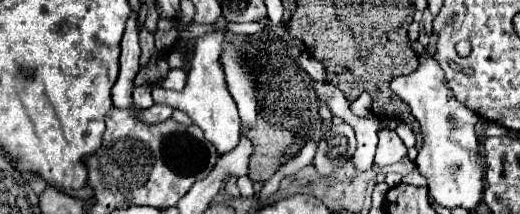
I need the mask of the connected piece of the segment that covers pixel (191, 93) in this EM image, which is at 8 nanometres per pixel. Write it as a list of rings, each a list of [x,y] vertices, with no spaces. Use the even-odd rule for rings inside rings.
[[[205,34],[205,36],[195,38],[193,56],[189,62],[189,80],[187,80],[185,90],[171,92],[171,90],[165,90],[163,86],[155,86],[153,100],[155,104],[165,104],[165,106],[183,110],[193,120],[193,124],[203,130],[205,138],[217,148],[217,152],[225,154],[229,148],[235,148],[235,144],[237,144],[235,134],[239,134],[241,122],[239,122],[237,106],[235,106],[231,94],[227,92],[223,68],[219,64],[221,42],[223,42],[223,34]]]

